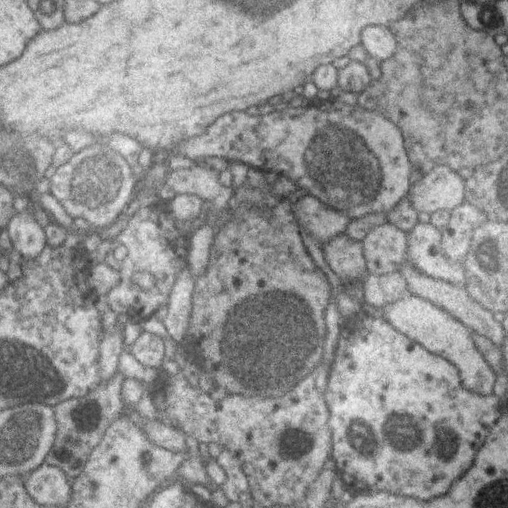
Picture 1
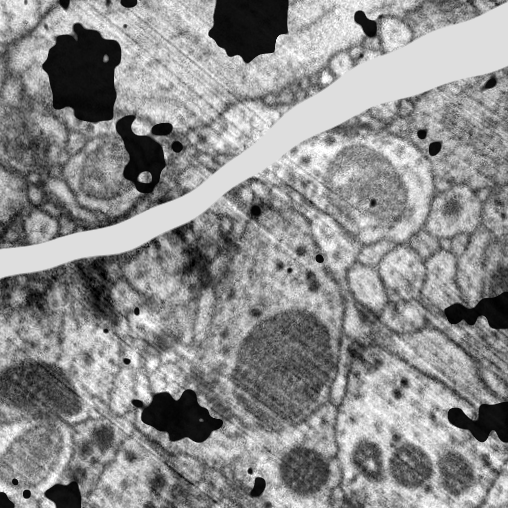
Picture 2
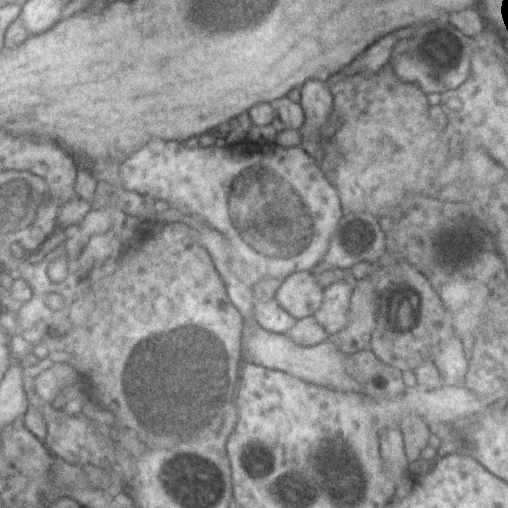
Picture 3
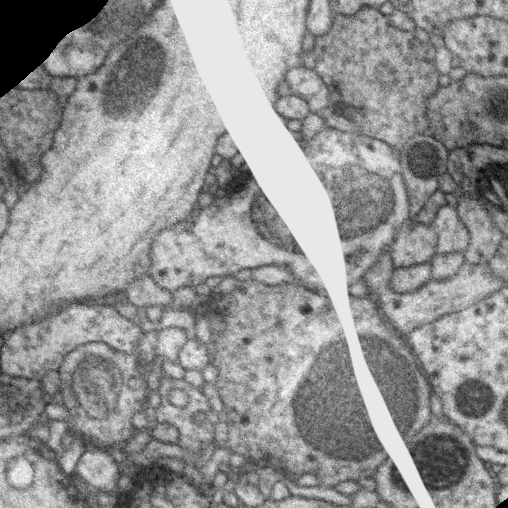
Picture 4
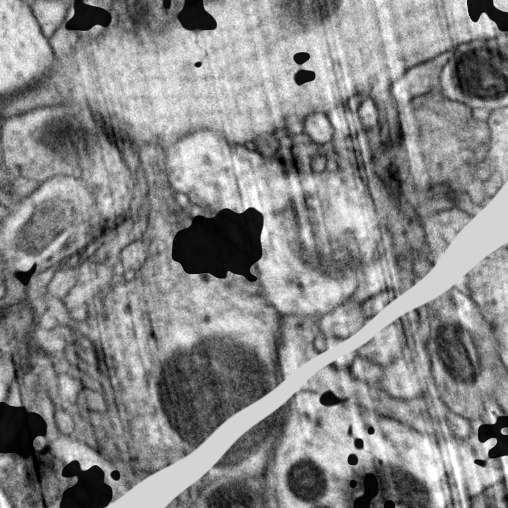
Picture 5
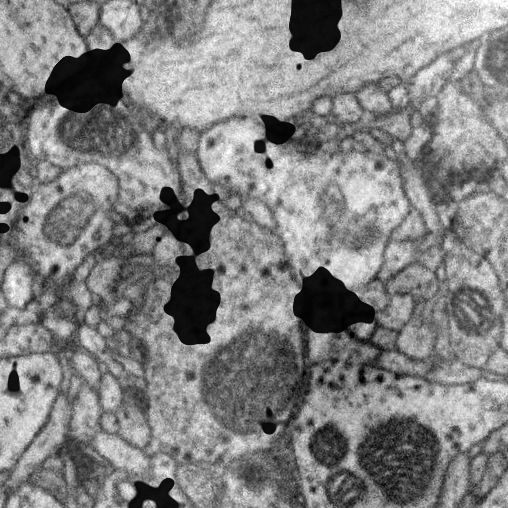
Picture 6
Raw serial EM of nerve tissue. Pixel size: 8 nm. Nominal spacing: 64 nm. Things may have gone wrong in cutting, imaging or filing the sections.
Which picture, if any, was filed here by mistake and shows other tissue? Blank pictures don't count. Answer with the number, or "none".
none

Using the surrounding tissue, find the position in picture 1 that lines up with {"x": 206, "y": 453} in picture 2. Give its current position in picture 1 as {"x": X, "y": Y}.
{"x": 193, "y": 428}

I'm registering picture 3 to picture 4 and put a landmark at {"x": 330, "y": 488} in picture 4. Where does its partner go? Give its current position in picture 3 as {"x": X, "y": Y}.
{"x": 111, "y": 438}

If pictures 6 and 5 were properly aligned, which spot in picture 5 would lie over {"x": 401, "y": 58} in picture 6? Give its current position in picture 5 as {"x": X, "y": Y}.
{"x": 371, "y": 73}

